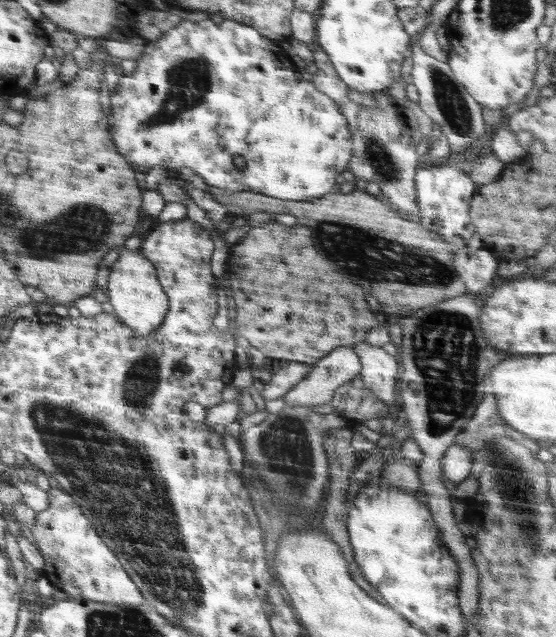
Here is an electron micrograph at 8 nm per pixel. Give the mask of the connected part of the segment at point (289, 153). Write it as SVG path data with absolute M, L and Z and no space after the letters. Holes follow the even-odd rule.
M211 19L201 20L201 22L190 22L187 20L181 21L177 26L171 28L168 32L162 34L162 38L158 40L153 40L151 42L146 42L145 50L142 56L137 60L137 69L134 70L131 76L121 76L121 80L118 80L118 87L113 95L111 95L111 114L106 116L106 128L109 128L111 132L111 137L113 137L113 143L117 147L117 152L128 161L130 166L138 168L139 172L147 174L147 172L154 166L164 167L168 173L168 169L181 169L181 167L189 168L193 173L201 176L203 180L211 186L217 187L218 189L225 189L227 192L239 192L243 190L249 190L273 197L279 198L282 201L313 201L319 200L321 197L325 197L332 192L332 188L339 185L340 179L348 171L348 165L350 159L352 158L352 142L351 142L351 129L349 129L349 124L347 124L347 117L341 113L339 106L331 98L328 98L323 92L317 90L317 88L307 80L297 78L295 72L298 70L293 64L290 55L287 55L279 46L275 45L271 39L259 34L257 30L254 30L251 26L246 26L244 23L235 22L233 19L225 19L221 24L215 24ZM235 156L243 156L245 159L245 170L239 170L233 162Z

